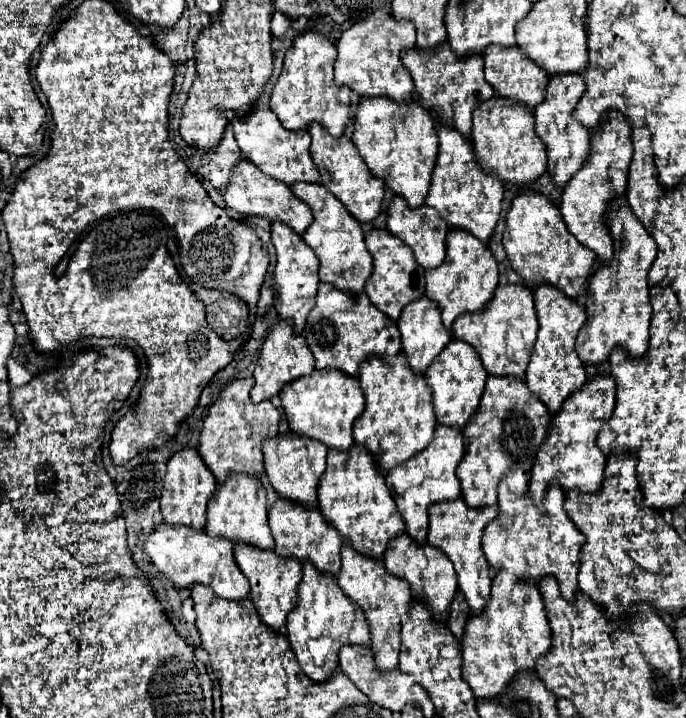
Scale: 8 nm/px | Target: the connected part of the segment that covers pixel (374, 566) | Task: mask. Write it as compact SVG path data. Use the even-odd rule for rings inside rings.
M350 544L342 546L342 568L338 572L338 584L342 592L364 608L364 614L370 624L372 648L376 652L376 664L382 672L390 672L398 666L400 652L400 622L410 610L410 584L406 580L398 580L390 576L382 564L382 560L366 560L366 556L358 556Z

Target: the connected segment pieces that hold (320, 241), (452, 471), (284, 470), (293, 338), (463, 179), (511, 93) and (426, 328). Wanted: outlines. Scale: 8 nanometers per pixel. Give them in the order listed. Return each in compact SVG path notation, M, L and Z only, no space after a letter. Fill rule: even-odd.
M292 184L290 188L294 196L306 202L314 214L314 222L302 238L320 260L320 280L334 284L342 292L360 292L372 274L372 256L364 246L364 232L358 220L354 220L350 212L338 204L338 198L330 196L322 184Z
M436 428L432 442L406 460L406 464L394 466L386 472L386 484L394 492L396 506L406 522L406 532L416 542L424 542L428 534L428 506L442 500L454 500L460 496L460 480L456 478L456 466L464 456L464 434L454 428Z
M288 432L264 440L262 452L264 452L266 476L274 486L274 490L278 492L278 496L296 500L306 508L316 508L318 482L326 470L326 448L322 448L322 444L314 444L314 440L306 440L306 436L294 436L292 432Z
M280 320L272 330L270 334L266 336L264 344L262 344L262 350L260 350L260 360L256 362L256 368L254 368L254 388L250 392L252 396L252 402L258 404L262 400L270 400L272 396L276 396L286 384L290 384L292 380L300 378L300 376L308 376L312 374L314 370L314 358L312 358L312 352L304 340L302 334L294 334L294 328L290 324L290 320Z
M436 124L436 132L440 138L440 150L436 168L432 172L432 184L426 196L426 204L440 212L448 228L468 230L482 242L488 242L500 218L504 184L502 180L498 180L498 176L486 176L486 172L478 168L478 160L474 160L474 146L470 138L462 136L460 132L454 132L454 128L442 128L442 124Z
M486 48L484 56L484 74L486 74L486 82L504 98L510 100L520 100L524 102L528 108L538 106L544 100L546 94L546 84L548 84L548 76L546 72L542 72L542 68L538 68L538 64L530 64L530 60L526 60L526 56L522 56L522 52L518 52L516 48Z
M426 296L410 302L402 310L398 330L402 334L404 354L416 372L424 372L452 340L450 332L442 324L438 304Z

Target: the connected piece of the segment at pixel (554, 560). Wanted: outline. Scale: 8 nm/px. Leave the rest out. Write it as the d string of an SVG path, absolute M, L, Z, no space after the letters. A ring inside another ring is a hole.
M506 480L500 482L498 488L498 518L490 522L484 528L482 538L482 550L486 552L486 558L490 566L497 570L516 572L514 576L520 578L544 578L554 576L560 584L560 592L566 600L574 598L574 592L578 588L578 568L580 568L580 548L584 544L582 532L574 526L574 522L564 512L564 492L558 488L558 484L550 484L546 490L546 500L542 502L542 508L530 500L528 494L514 496L514 492L508 490Z

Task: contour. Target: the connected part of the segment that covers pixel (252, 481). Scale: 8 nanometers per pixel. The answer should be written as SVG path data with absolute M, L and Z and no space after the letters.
M238 472L230 478L226 478L224 484L220 484L214 492L214 496L208 502L206 510L206 532L208 536L224 536L232 542L248 542L264 550L274 548L272 532L268 526L268 504L266 504L266 488L262 482L254 476L238 476Z

